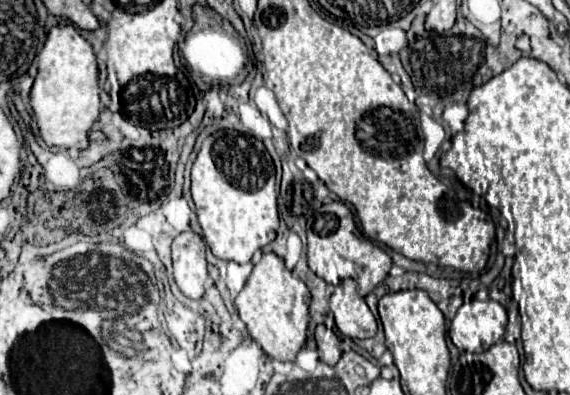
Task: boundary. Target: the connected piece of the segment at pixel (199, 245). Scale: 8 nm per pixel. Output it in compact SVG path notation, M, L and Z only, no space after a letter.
M195 232L179 234L171 244L173 276L179 290L187 298L201 298L205 292L207 280L207 262L205 262L205 242Z

